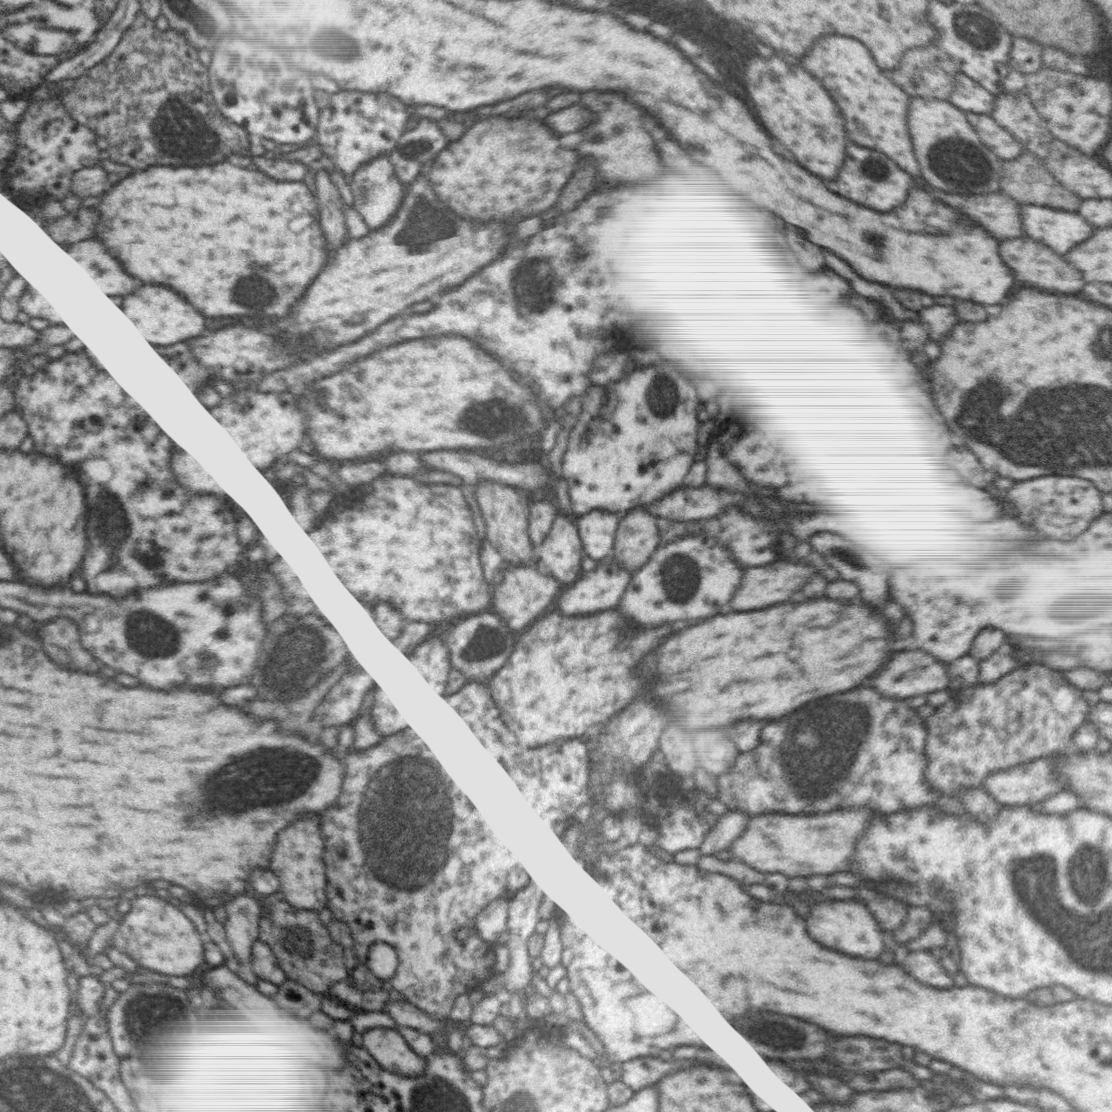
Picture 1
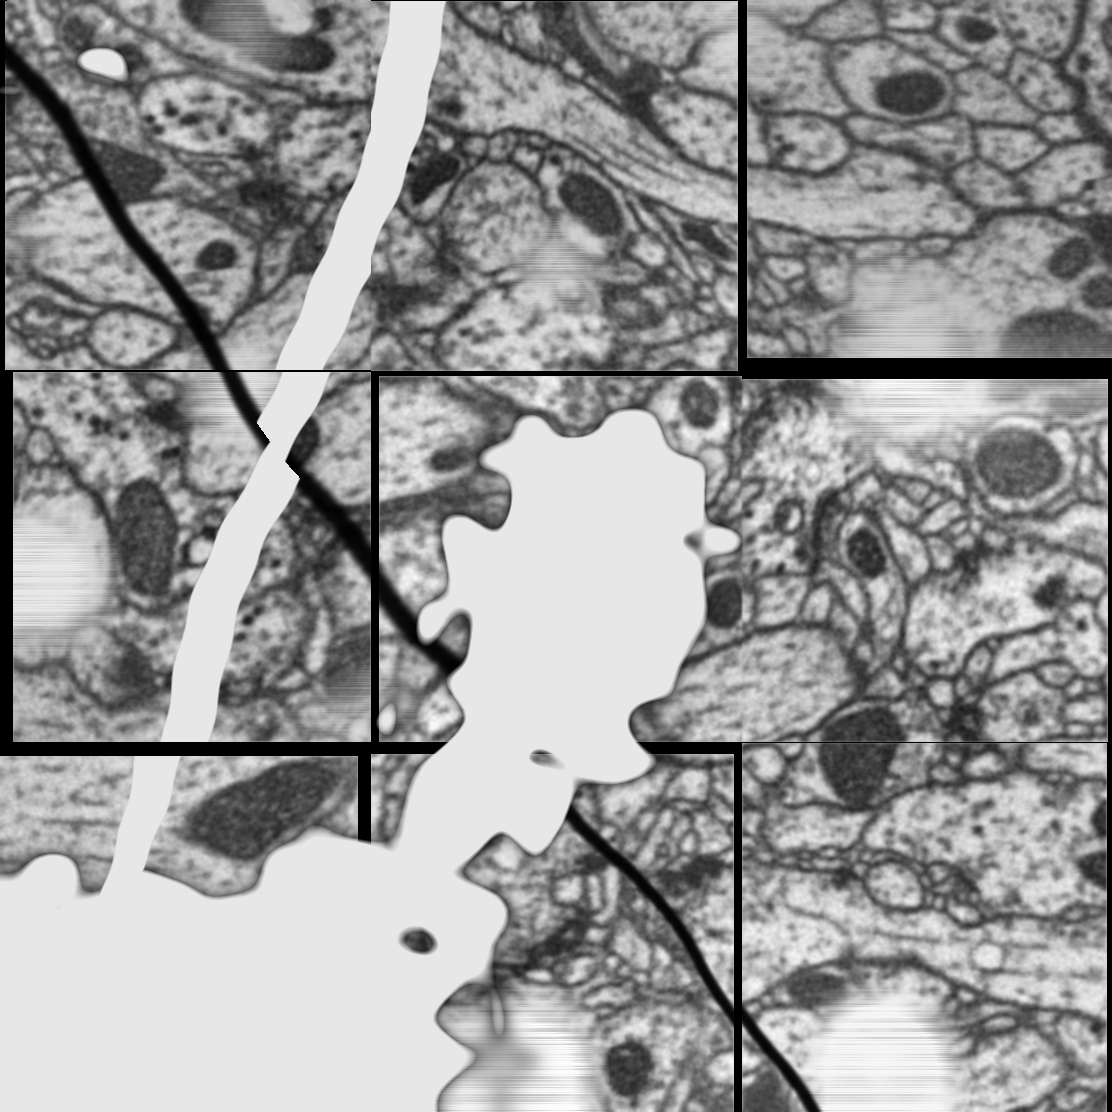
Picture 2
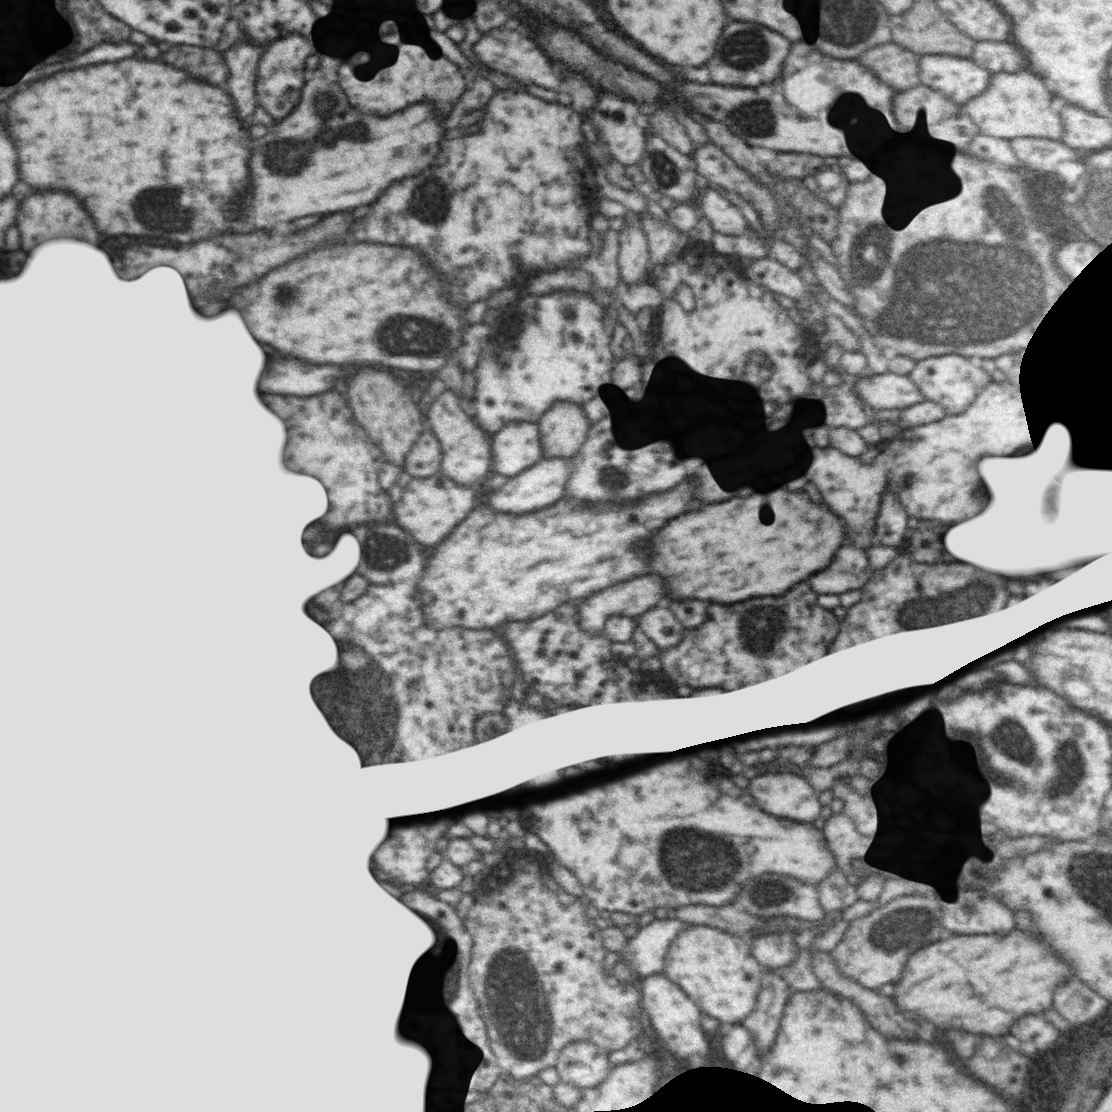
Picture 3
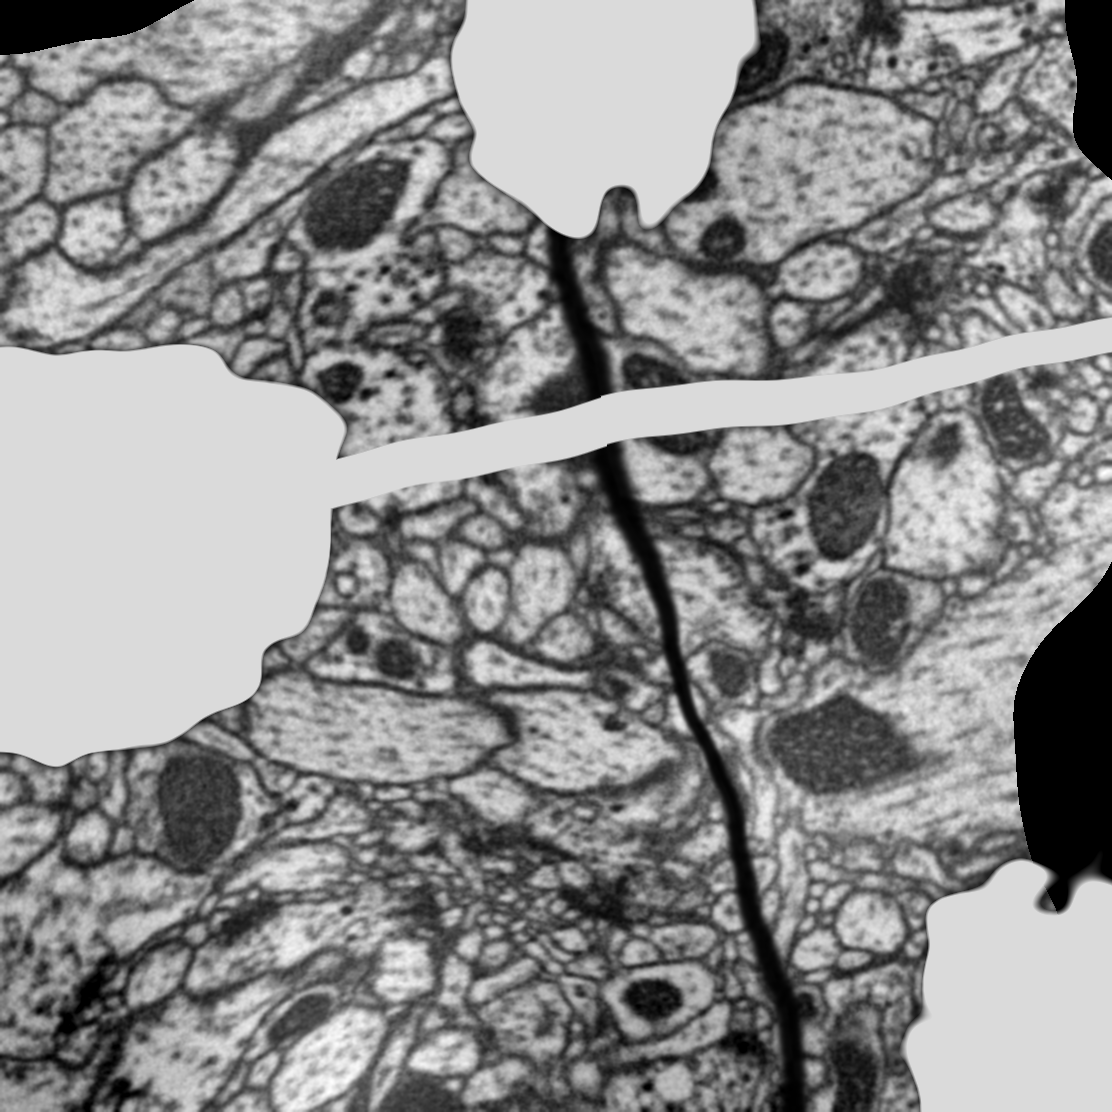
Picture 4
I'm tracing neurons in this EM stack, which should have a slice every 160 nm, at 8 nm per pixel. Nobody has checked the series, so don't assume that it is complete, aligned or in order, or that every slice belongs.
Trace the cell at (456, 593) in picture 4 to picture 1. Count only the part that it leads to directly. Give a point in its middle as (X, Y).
(597, 533)

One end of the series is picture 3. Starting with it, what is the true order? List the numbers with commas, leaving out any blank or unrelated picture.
3, 1, 2, 4

